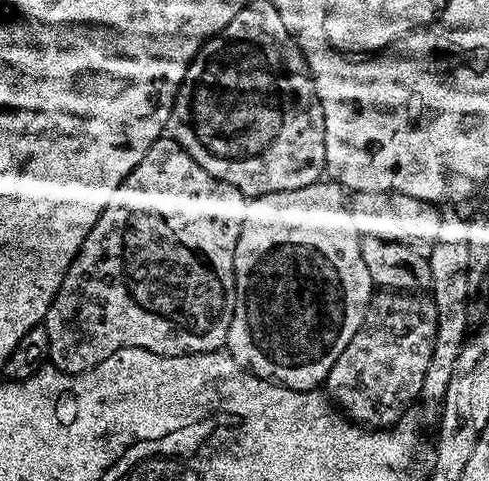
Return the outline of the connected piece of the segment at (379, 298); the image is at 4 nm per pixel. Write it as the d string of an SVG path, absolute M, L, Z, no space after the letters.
M379 290L370 297L356 337L336 357L324 384L325 394L347 419L371 429L389 429L403 422L402 414L421 396L435 341L436 305L429 294Z

